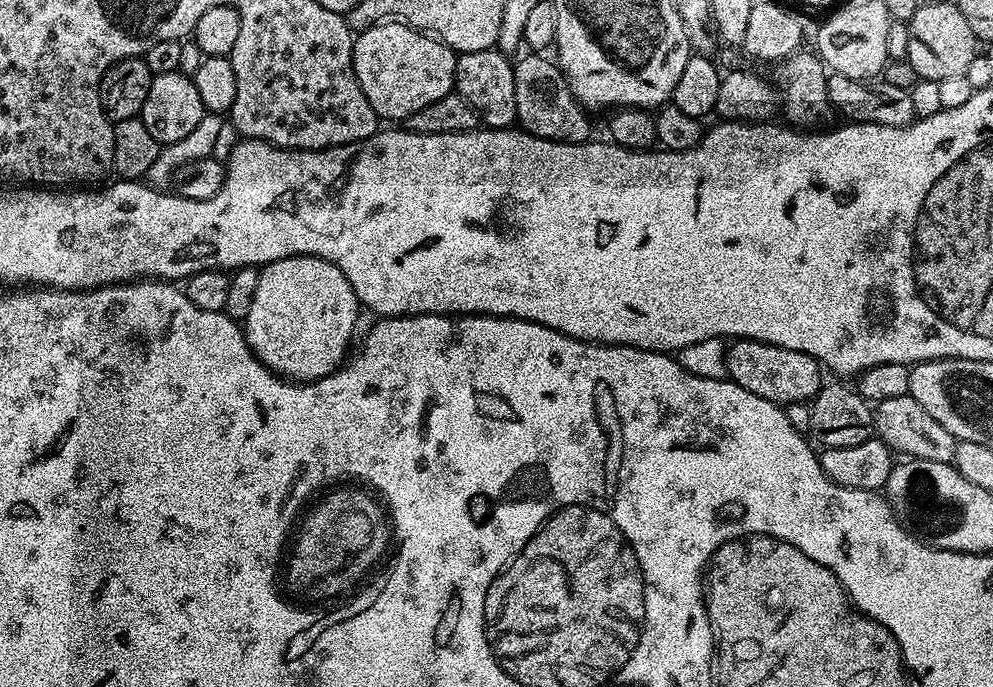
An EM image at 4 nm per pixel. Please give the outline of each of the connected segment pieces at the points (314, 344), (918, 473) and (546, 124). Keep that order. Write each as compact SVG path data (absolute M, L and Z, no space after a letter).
M291 256L259 269L254 298L242 327L250 350L269 370L293 382L311 382L321 380L341 367L360 312L362 305L354 294L354 286L346 282L346 274L342 274L334 262L326 262L317 256Z
M908 458L903 462L905 464L897 463L893 467L890 478L882 490L883 495L897 520L917 540L923 540L932 548L940 548L944 540L950 540L950 533L960 528L964 512L960 508L960 500L948 491L950 486L954 486L954 482L958 482L961 478L962 482L967 480L952 464L915 458Z
M527 54L514 64L514 100L516 124L523 131L547 140L566 140L570 144L583 144L593 135L592 124L564 79L560 65L544 54Z

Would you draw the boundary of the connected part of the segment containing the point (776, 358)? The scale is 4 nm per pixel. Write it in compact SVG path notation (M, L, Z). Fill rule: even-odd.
M733 339L727 345L724 357L728 367L727 379L750 390L750 394L758 394L758 398L766 398L766 402L787 406L794 402L810 402L820 393L822 365L810 354L757 340Z

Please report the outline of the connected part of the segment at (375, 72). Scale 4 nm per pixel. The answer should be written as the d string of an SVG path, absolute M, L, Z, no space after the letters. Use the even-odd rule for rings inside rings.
M381 22L373 28L365 28L353 39L352 61L354 74L362 86L362 94L374 106L377 117L384 120L407 121L410 114L430 106L430 102L438 102L438 98L446 98L456 87L457 53L447 48L441 40L431 34L409 28L407 24Z

